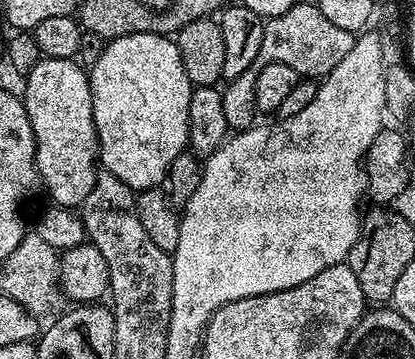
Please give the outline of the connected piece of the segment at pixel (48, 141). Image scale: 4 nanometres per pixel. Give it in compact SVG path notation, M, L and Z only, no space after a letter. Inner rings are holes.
M41 57L38 65L26 72L25 79L28 80L24 83L22 100L33 126L36 165L43 190L48 190L52 198L49 200L55 206L79 208L86 197L90 197L98 174L98 144L89 72L76 59Z

